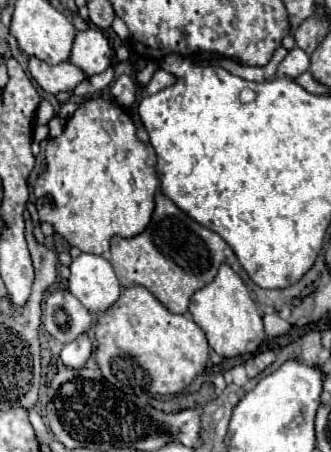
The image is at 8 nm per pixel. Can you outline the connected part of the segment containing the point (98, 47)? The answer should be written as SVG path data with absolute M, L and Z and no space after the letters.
M85 29L77 33L69 61L83 69L87 77L91 77L103 73L111 65L113 51L107 37L99 29Z

